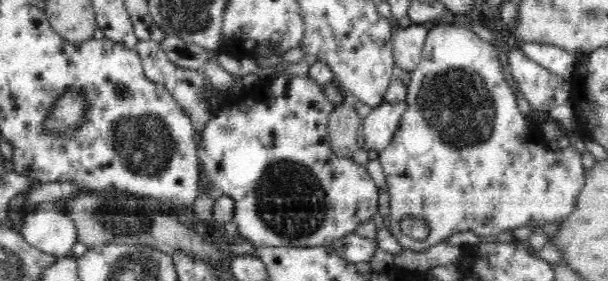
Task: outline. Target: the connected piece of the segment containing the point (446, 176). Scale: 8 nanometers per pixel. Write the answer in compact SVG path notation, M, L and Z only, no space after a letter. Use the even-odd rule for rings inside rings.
M453 23L449 25L436 25L428 31L420 62L410 71L411 79L407 85L407 95L405 103L407 109L402 115L398 128L395 130L392 142L388 148L379 152L379 160L384 170L384 177L388 184L388 194L390 195L390 224L388 231L396 238L404 249L412 249L422 252L443 240L446 240L452 234L458 232L474 232L481 236L497 235L504 230L514 230L528 225L541 225L542 223L553 224L555 221L568 217L575 208L576 198L580 195L585 184L584 166L582 158L571 146L562 147L560 151L551 150L547 141L543 139L540 132L535 132L527 128L526 118L522 115L522 110L518 107L516 94L508 85L500 60L498 51L492 43L481 39L473 27L457 26ZM405 218L420 218L429 225L429 234L424 239L414 239L406 236L400 229L400 222Z

